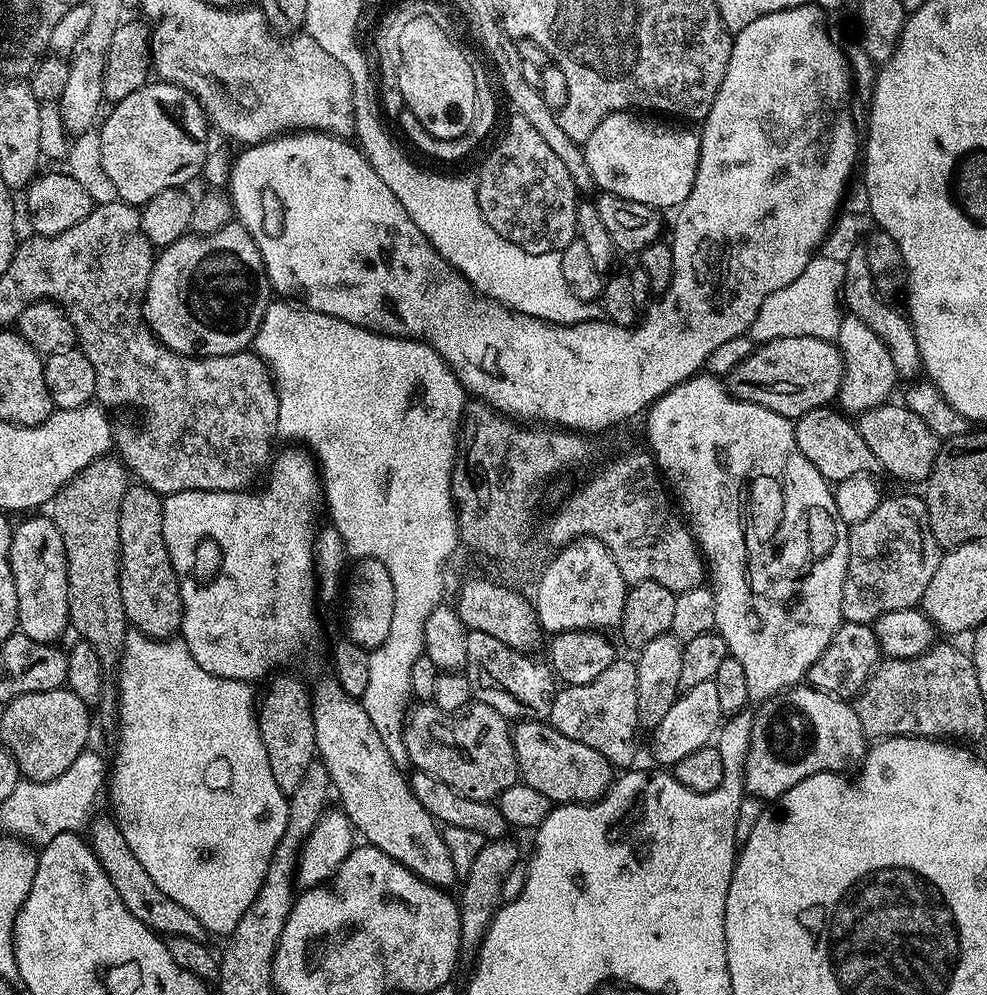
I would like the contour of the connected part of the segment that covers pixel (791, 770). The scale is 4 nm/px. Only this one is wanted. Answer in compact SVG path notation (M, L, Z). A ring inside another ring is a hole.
M811 686L788 688L779 696L765 700L752 716L752 733L748 757L744 760L744 786L749 796L765 802L775 802L786 790L798 786L806 778L819 772L843 773L851 764L859 765L866 751L866 737L862 722L858 722L855 707L847 699Z

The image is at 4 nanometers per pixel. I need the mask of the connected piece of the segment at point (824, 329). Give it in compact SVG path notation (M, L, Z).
M817 254L811 262L782 290L774 290L758 310L750 327L753 341L763 342L779 336L805 336L835 341L842 319L842 289L844 286L844 261L832 256Z

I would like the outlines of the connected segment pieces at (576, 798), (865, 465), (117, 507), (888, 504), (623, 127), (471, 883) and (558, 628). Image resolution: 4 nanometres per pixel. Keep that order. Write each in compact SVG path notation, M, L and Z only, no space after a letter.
M522 720L511 725L512 745L516 755L516 771L526 786L534 786L538 794L546 794L553 805L593 804L607 792L614 779L614 766L598 750L566 738L551 723Z
M829 406L815 408L795 417L794 420L798 450L802 450L806 458L810 458L814 470L818 470L818 474L822 474L829 482L839 482L846 478L868 474L873 471L871 468L874 468L870 446L862 442L859 427L853 421L851 424L847 419L851 420L843 411Z
M111 455L101 456L90 462L73 478L58 495L50 501L50 515L62 534L62 546L66 550L68 563L68 623L79 639L94 646L98 662L105 670L112 670L124 657L124 643L130 631L128 615L122 606L120 589L120 535L118 534L118 514L122 510L122 498L130 487L130 473L119 459Z
M892 496L881 499L878 510L862 522L851 525L848 541L850 558L846 566L846 582L842 586L841 617L850 624L871 624L890 610L917 607L930 586L930 578L940 565L942 549L928 525L928 515L923 499L916 496Z
M635 111L612 112L598 126L594 126L594 134L582 145L584 157L590 166L593 185L601 193L609 192L615 196L626 198L630 202L642 202L657 210L664 208L679 209L686 202L690 190L694 186L694 178L700 161L700 132L695 127L685 126L680 122L669 122L664 118L647 120L647 115Z
M509 838L498 840L488 840L476 852L476 857L468 864L468 873L463 873L462 883L459 885L460 896L458 903L460 906L460 947L465 953L472 954L479 949L480 942L493 916L496 915L497 908L502 903L501 894L504 876L510 872L511 867L521 859L520 848Z
M581 536L579 540L571 540L553 556L556 557L545 566L534 595L541 629L548 634L615 629L622 618L629 585L625 584L610 550L593 536Z

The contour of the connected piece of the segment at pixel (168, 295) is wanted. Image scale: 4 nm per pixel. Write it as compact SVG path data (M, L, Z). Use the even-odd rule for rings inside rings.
M229 222L226 227L211 232L208 236L185 234L181 236L178 242L171 244L169 248L159 249L158 255L152 261L152 273L150 274L150 282L146 286L142 315L148 324L148 329L156 335L156 339L172 352L177 352L183 356L225 356L226 354L245 351L255 341L256 331L273 296L272 283L268 280L266 266L262 262L262 254L258 250L254 238L239 222Z

